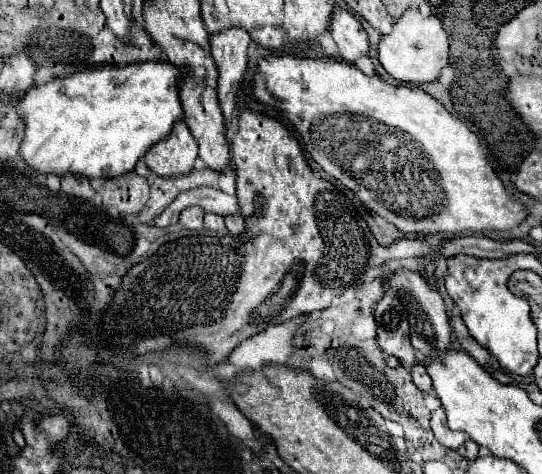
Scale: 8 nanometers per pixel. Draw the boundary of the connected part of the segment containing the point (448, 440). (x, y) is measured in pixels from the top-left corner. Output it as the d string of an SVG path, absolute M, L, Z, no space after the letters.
M437 408L437 410L431 414L431 430L433 430L435 438L437 438L443 446L453 448L453 450L457 450L459 446L463 446L465 440L467 440L467 434L465 434L465 432L453 432L453 430L449 430L443 408Z

